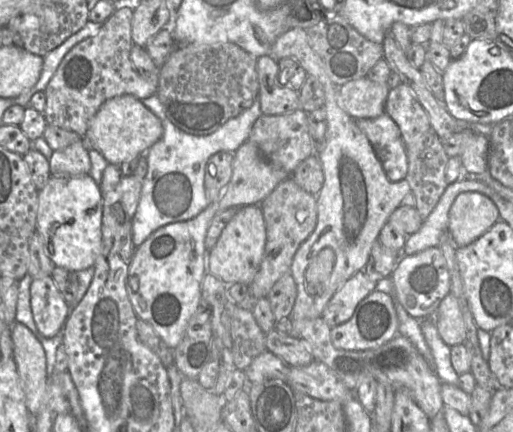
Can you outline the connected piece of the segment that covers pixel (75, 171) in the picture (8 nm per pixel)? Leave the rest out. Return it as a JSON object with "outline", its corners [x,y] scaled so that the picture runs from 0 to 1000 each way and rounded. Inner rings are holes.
{"outline":[[[162,322],[103,350],[96,382],[99,407],[111,412],[136,414],[150,405],[173,403],[177,370]]]}

